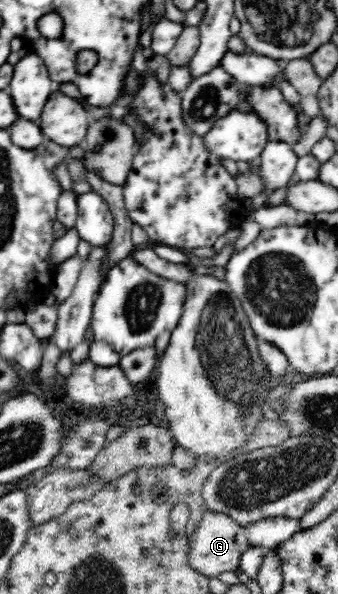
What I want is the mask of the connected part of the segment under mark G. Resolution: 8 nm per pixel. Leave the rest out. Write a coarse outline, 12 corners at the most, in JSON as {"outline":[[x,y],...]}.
{"outline":[[204,513],[188,535],[190,568],[234,572],[250,547],[243,525]]}

